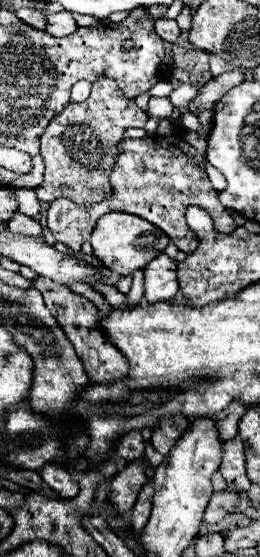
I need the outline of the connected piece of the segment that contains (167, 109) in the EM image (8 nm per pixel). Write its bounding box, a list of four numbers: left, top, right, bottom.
[148,98,174,118]

